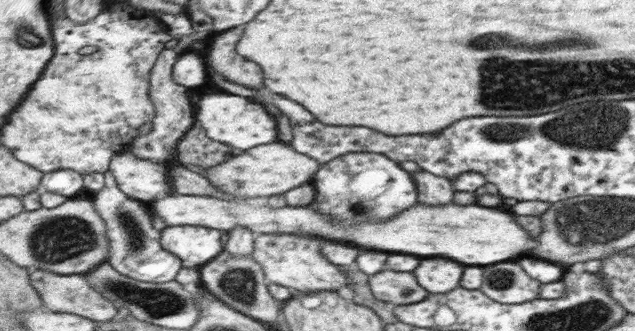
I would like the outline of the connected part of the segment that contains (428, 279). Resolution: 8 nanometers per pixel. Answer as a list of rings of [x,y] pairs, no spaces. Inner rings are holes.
[[[427,258],[420,262],[413,273],[417,273],[417,281],[421,281],[419,284],[429,289],[429,293],[443,294],[459,285],[463,264],[449,259]]]

